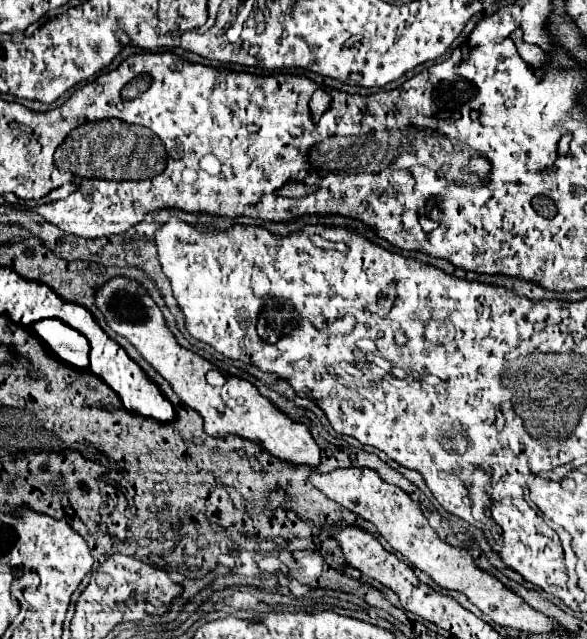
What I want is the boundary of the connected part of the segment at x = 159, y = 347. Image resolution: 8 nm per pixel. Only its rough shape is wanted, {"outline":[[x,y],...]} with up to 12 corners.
{"outline":[[139,283],[97,291],[109,327],[199,411],[293,467],[319,465],[309,429],[249,381],[211,387]]}

